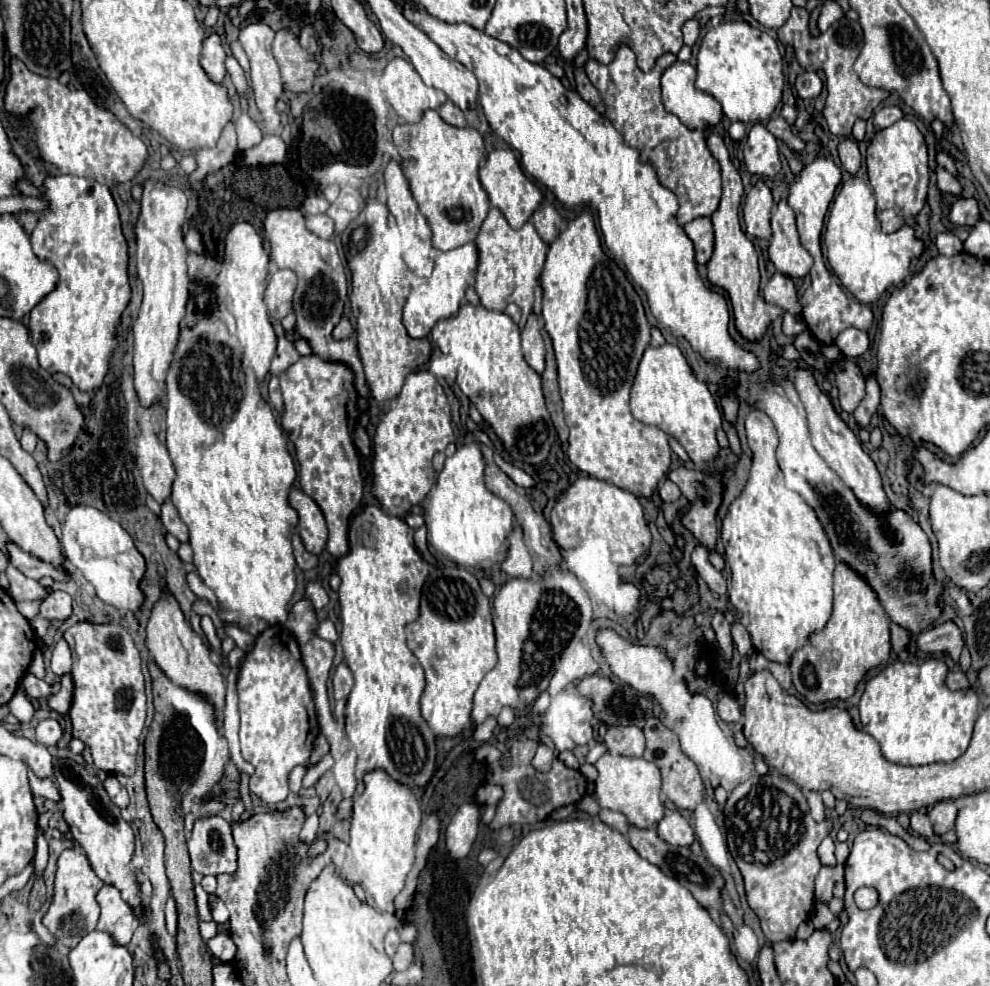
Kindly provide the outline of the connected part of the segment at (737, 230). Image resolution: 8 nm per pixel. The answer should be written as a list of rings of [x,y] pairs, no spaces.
[[[717,132],[707,134],[707,146],[709,146],[713,158],[719,162],[721,174],[723,174],[723,196],[721,196],[719,208],[711,214],[711,222],[715,228],[715,252],[711,256],[711,260],[707,262],[707,278],[711,284],[721,286],[729,292],[737,330],[747,340],[759,340],[767,332],[767,326],[771,324],[771,320],[775,320],[779,314],[783,314],[783,310],[779,306],[767,304],[759,294],[758,255],[755,252],[755,246],[745,238],[745,234],[739,226],[739,204],[741,204],[741,196],[743,196],[743,184],[741,184],[739,171],[733,166],[731,158],[729,158],[729,150]]]

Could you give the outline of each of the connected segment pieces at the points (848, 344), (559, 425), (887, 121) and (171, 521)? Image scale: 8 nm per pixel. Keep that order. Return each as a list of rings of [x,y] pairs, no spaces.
[[[847,328],[837,336],[835,344],[847,358],[859,358],[869,348],[869,338],[867,338],[867,332],[863,330]]]
[[[543,330],[543,338],[547,344],[547,358],[545,358],[545,372],[541,374],[543,378],[543,394],[547,400],[547,408],[551,414],[551,420],[555,424],[555,430],[561,438],[561,442],[567,442],[569,438],[569,428],[563,422],[563,414],[561,414],[561,402],[559,402],[559,388],[557,388],[557,366],[555,366],[555,358],[553,358],[553,348],[551,348],[551,340],[547,336],[547,332]]]
[[[883,106],[875,112],[873,122],[875,122],[875,128],[887,128],[901,118],[903,118],[903,112],[901,112],[899,106]]]
[[[169,498],[161,504],[161,516],[159,518],[161,518],[161,522],[169,534],[173,534],[179,542],[187,542],[187,538],[189,538],[187,526],[181,522],[181,518],[179,518],[179,514],[177,514],[177,510]]]

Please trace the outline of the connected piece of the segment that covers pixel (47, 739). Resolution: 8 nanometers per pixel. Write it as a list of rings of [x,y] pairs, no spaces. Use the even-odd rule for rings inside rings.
[[[47,718],[37,724],[37,742],[45,746],[55,746],[61,736],[63,736],[63,730],[55,718]]]

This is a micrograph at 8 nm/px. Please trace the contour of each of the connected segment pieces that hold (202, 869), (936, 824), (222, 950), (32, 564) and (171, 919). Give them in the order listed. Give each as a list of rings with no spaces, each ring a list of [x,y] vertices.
[[[219,814],[195,820],[191,838],[189,838],[189,854],[191,854],[191,868],[199,874],[211,874],[217,876],[221,872],[235,872],[237,868],[237,848],[233,844],[231,836],[231,824],[223,820]]]
[[[937,802],[931,810],[929,810],[929,818],[931,818],[931,824],[935,828],[935,834],[945,834],[949,830],[955,828],[955,818],[957,818],[957,804],[955,802]]]
[[[217,934],[213,940],[207,942],[211,954],[217,958],[217,960],[223,960],[223,962],[231,962],[235,958],[235,944],[231,942],[231,938],[227,934]]]
[[[7,542],[7,554],[9,554],[9,562],[29,578],[35,578],[35,580],[39,580],[43,576],[51,576],[53,580],[69,580],[71,578],[71,572],[55,570],[51,564],[45,564],[39,558],[23,552],[13,542]]]
[[[169,898],[167,906],[165,906],[165,916],[167,916],[167,932],[171,936],[177,934],[177,908],[175,908],[175,900]]]

